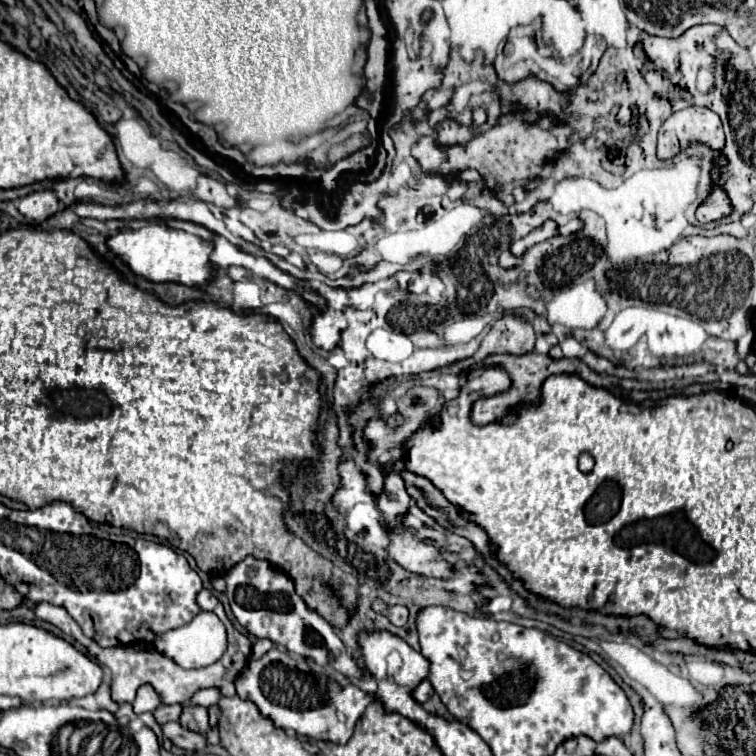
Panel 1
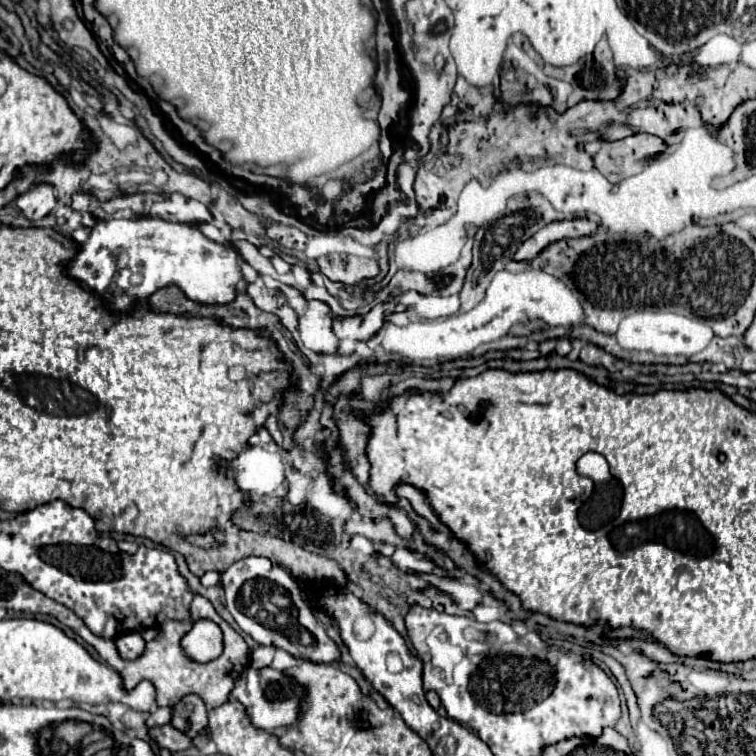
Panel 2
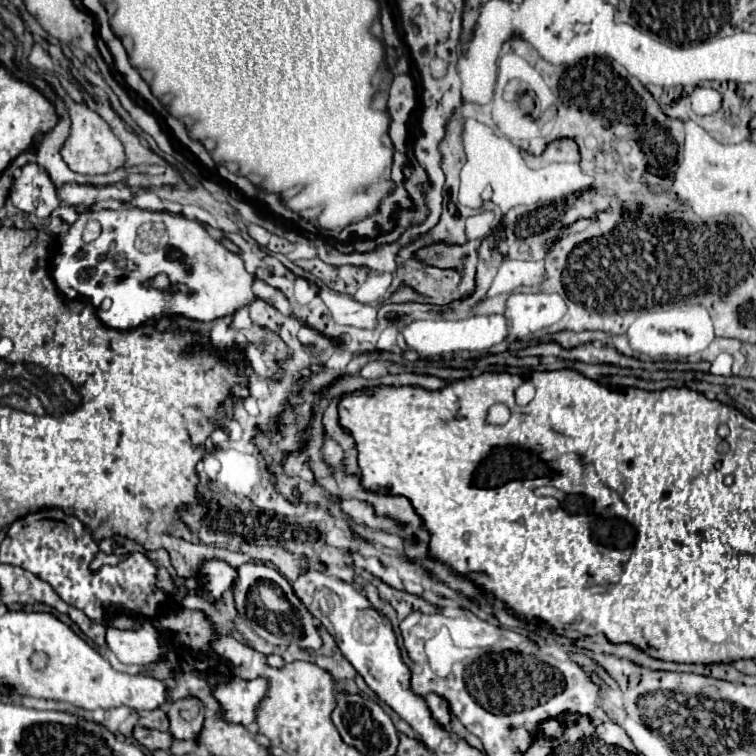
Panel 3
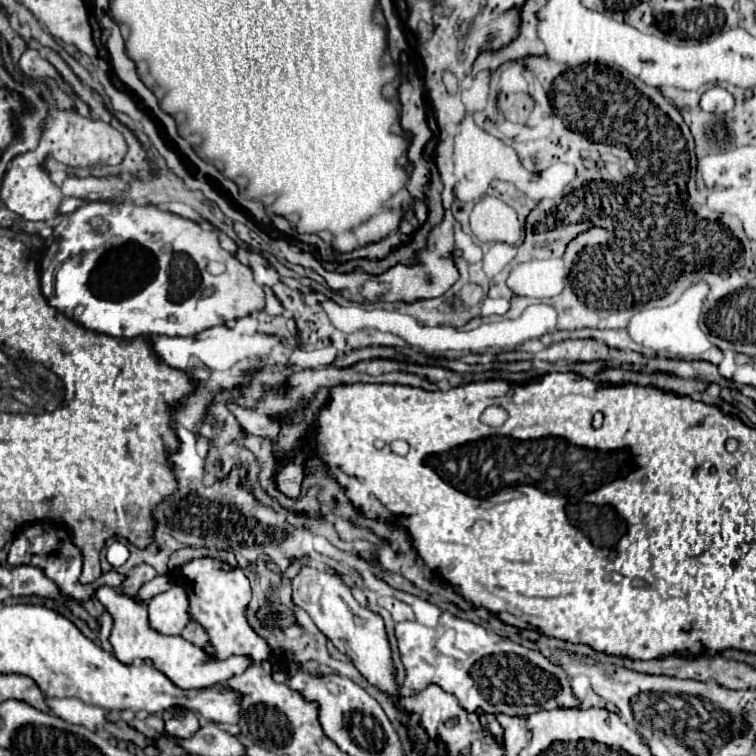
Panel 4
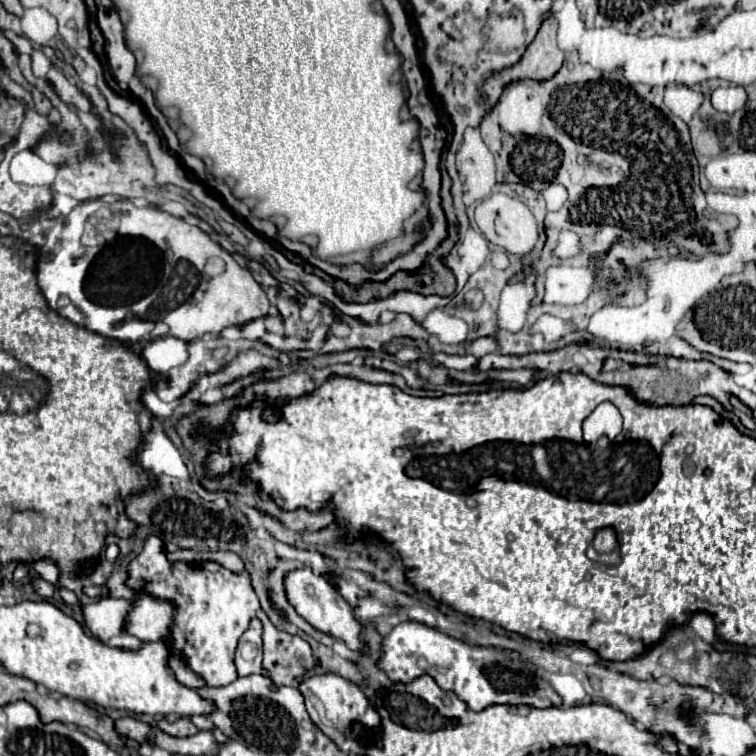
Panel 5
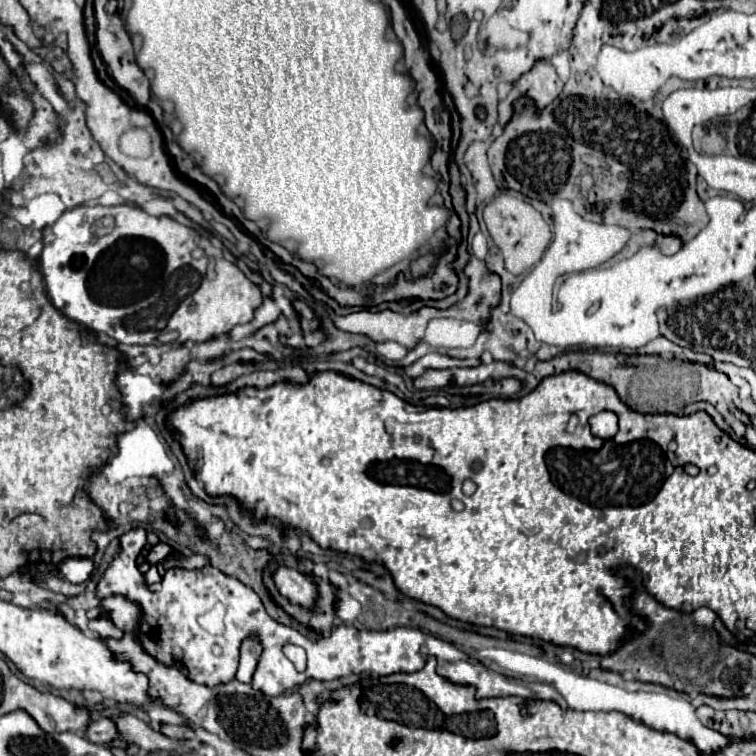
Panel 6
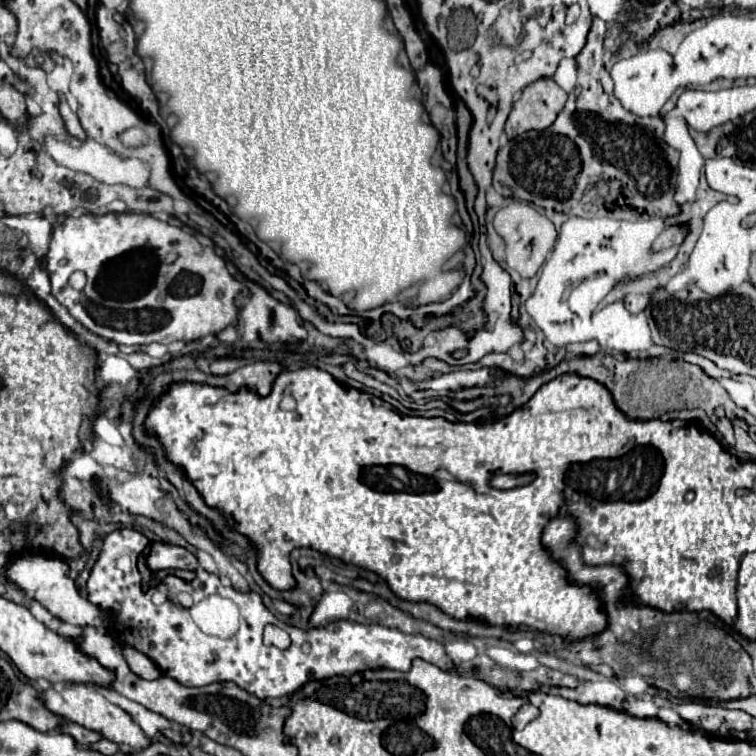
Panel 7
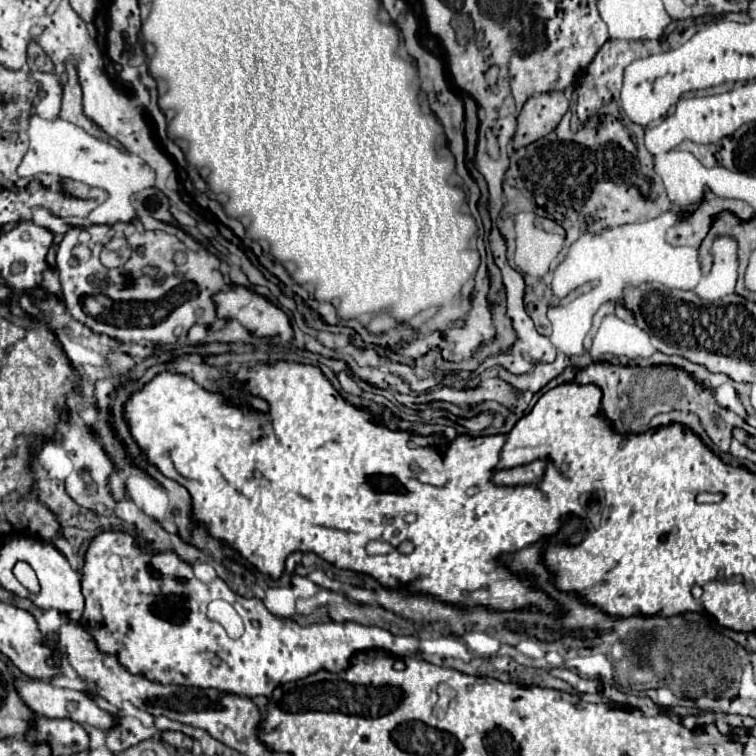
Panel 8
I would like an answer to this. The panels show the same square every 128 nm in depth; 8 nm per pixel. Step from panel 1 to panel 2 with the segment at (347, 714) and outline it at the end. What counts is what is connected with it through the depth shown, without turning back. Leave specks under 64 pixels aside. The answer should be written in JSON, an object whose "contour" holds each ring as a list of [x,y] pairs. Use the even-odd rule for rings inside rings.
{"contour":[[[246,668],[238,676],[232,690],[232,698],[236,698],[246,708],[250,722],[262,730],[276,730],[276,728],[294,724],[298,718],[298,706],[300,706],[302,694],[304,694],[304,688],[300,688],[292,678],[284,676],[274,668],[262,668],[262,670]]]}

